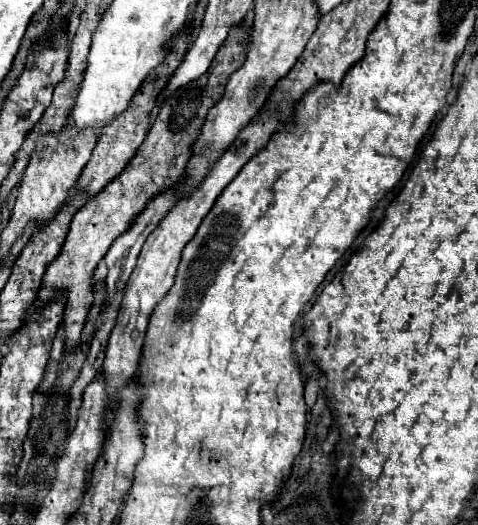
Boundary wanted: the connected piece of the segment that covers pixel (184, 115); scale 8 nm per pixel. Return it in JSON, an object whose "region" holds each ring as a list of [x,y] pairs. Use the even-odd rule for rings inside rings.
{"region":[[[241,21],[239,25],[235,25],[231,29],[223,47],[217,51],[209,71],[203,77],[179,87],[171,97],[165,99],[155,123],[151,125],[151,129],[147,133],[147,139],[143,141],[143,151],[139,151],[129,161],[129,165],[111,183],[107,183],[107,187],[103,187],[95,197],[91,197],[75,213],[69,233],[67,233],[67,239],[59,251],[59,257],[55,257],[47,265],[45,277],[43,277],[43,287],[39,291],[41,303],[47,303],[51,299],[51,293],[55,293],[59,289],[67,291],[69,301],[67,301],[67,307],[63,313],[65,315],[63,325],[65,325],[65,335],[67,335],[65,353],[69,353],[79,343],[79,335],[81,335],[85,317],[93,303],[91,277],[93,277],[93,271],[97,269],[97,263],[105,257],[111,243],[129,229],[131,221],[145,209],[145,205],[157,193],[169,189],[181,177],[187,161],[191,159],[191,145],[199,137],[209,109],[223,97],[229,75],[235,73],[245,61],[247,47],[251,41],[251,31],[253,31],[253,27],[247,25],[245,21]]]}

